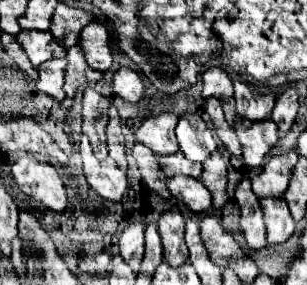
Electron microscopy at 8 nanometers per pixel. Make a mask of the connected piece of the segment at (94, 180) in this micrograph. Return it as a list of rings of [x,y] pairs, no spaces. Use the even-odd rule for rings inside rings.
[[[85,135],[81,137],[79,153],[83,159],[83,175],[91,189],[105,201],[121,201],[127,189],[127,177],[115,161],[111,157],[107,161],[97,161]]]

